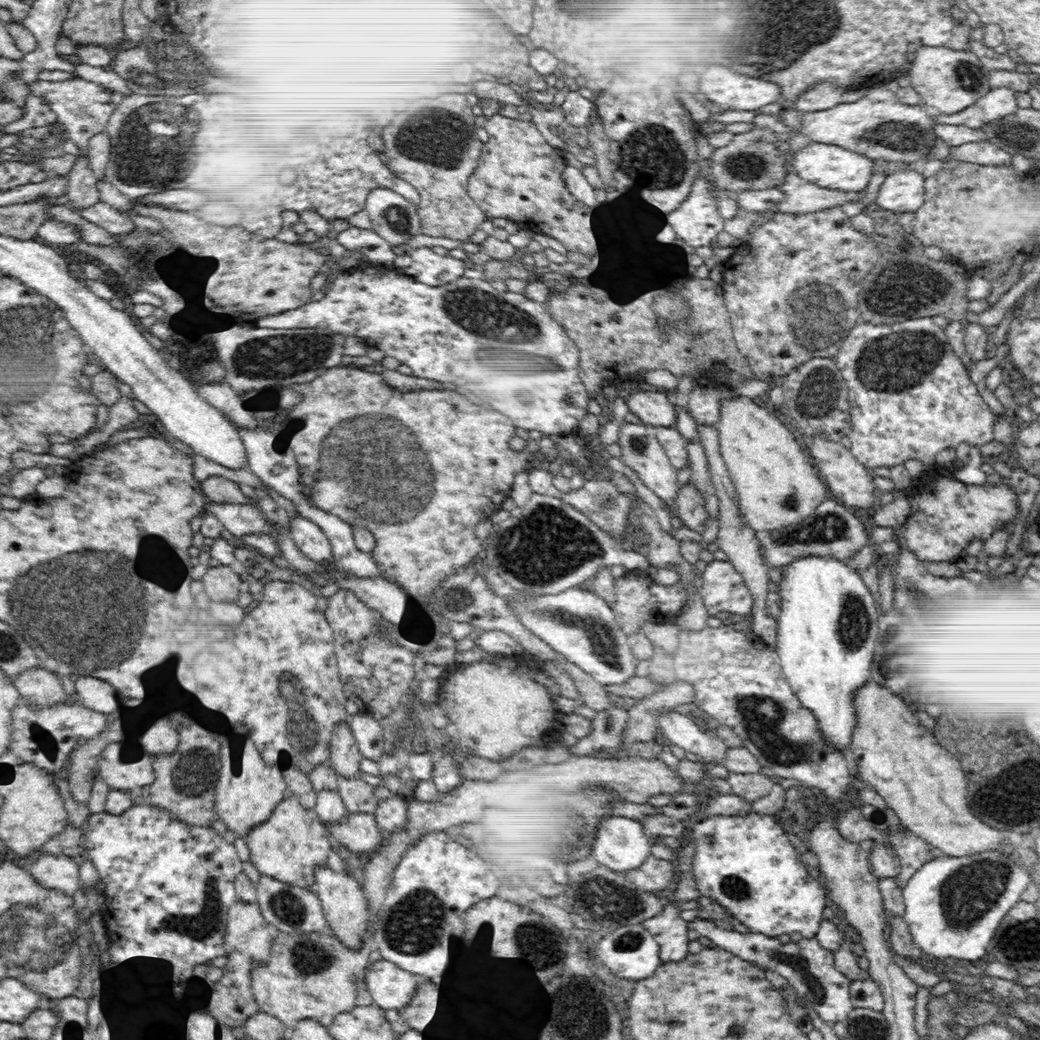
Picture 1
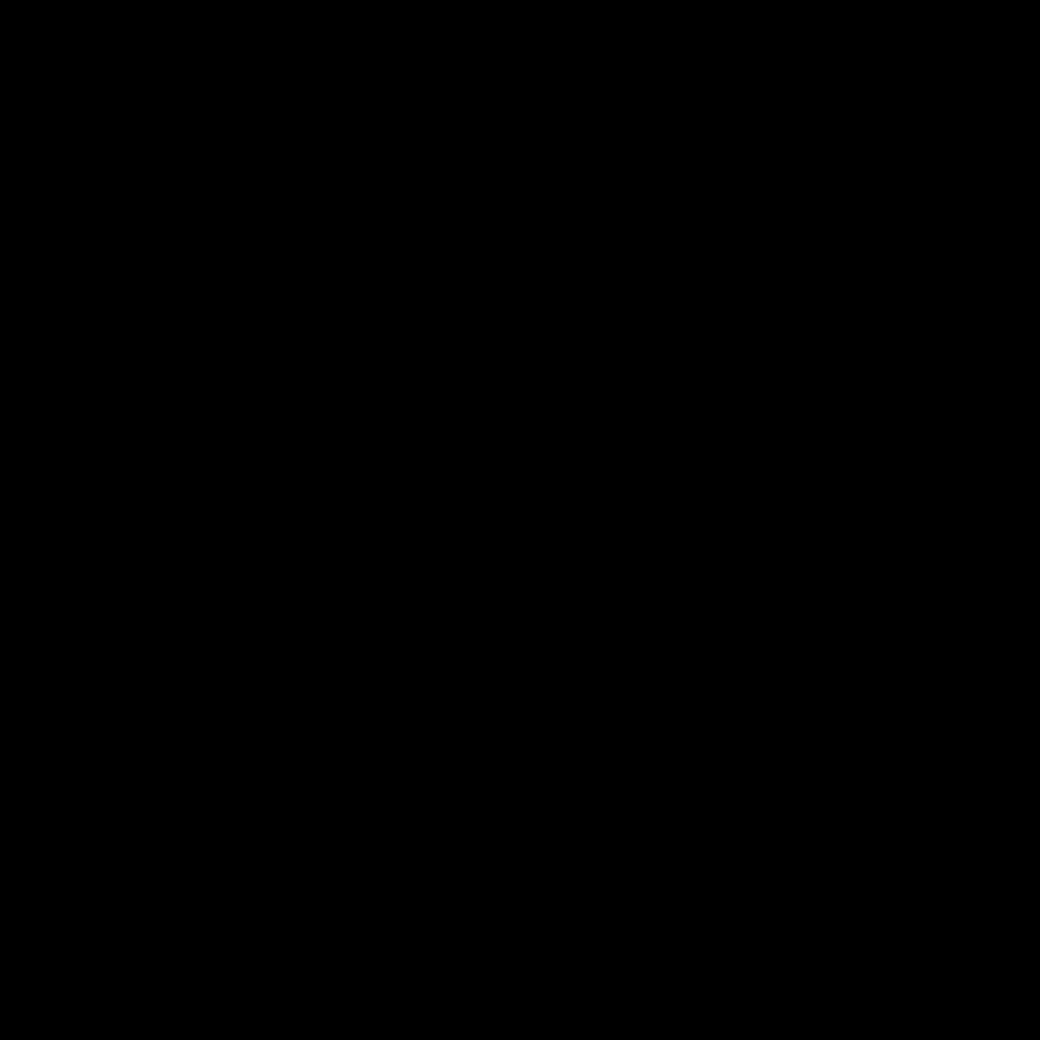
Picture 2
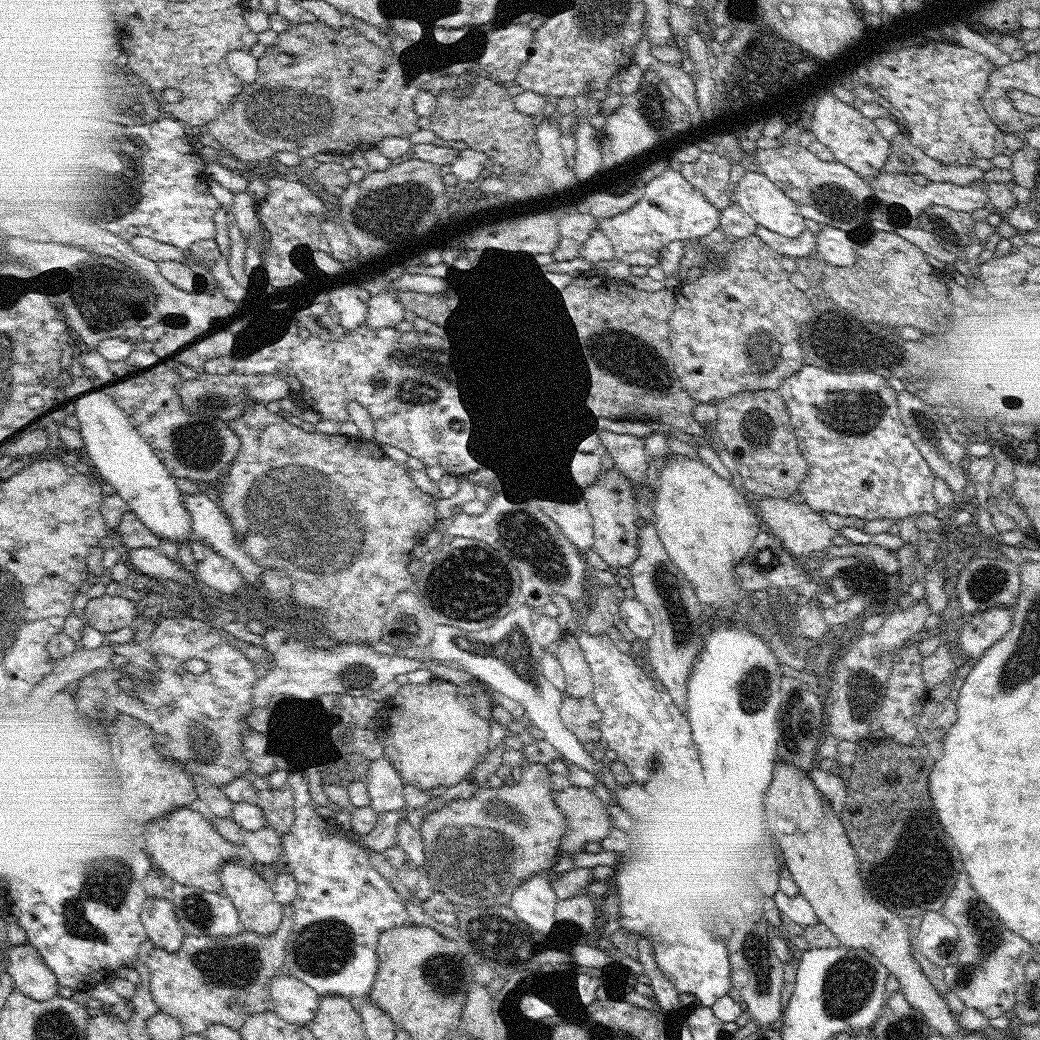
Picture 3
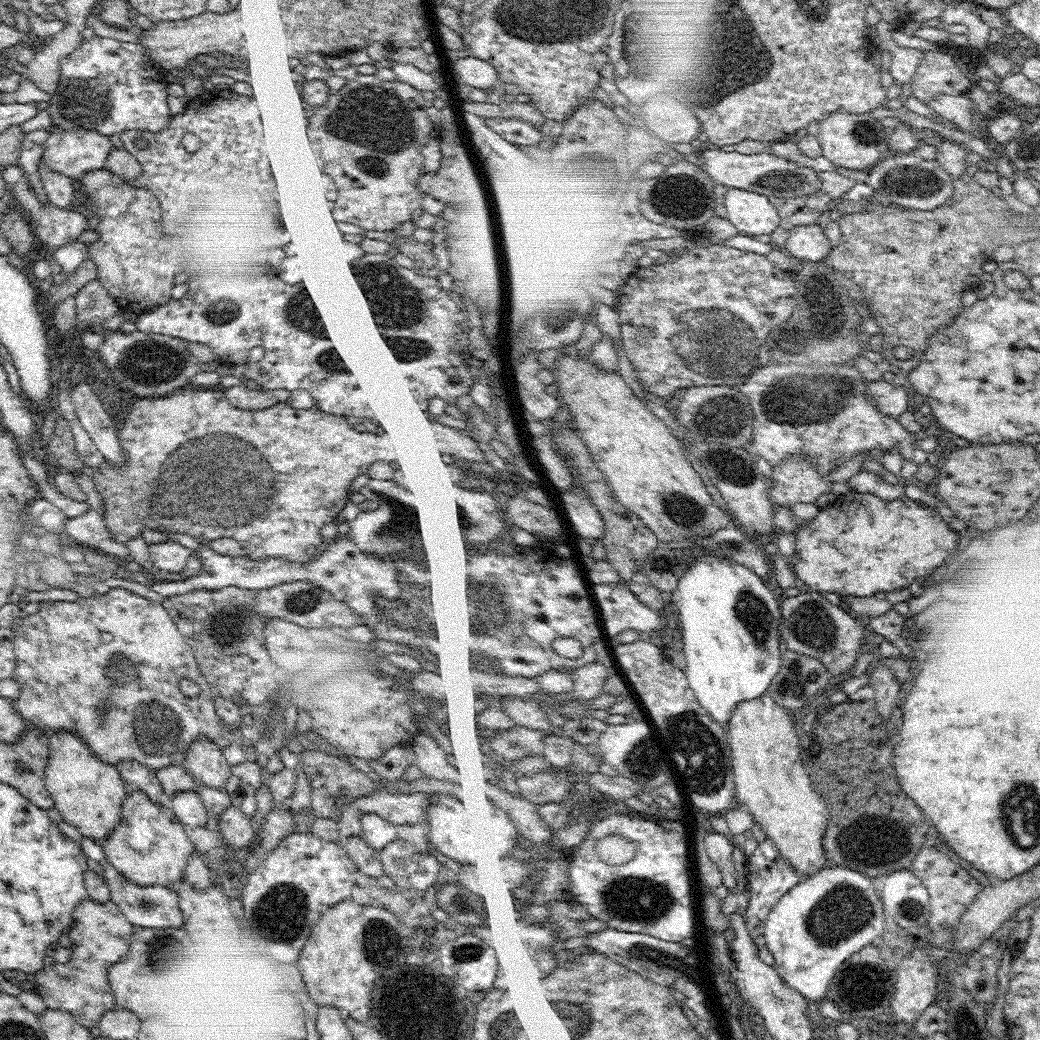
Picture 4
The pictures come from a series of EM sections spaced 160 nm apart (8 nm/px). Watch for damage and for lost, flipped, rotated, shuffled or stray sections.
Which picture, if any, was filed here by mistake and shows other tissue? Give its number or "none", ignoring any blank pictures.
none

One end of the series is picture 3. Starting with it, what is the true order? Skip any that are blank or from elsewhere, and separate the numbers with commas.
3, 1, 4

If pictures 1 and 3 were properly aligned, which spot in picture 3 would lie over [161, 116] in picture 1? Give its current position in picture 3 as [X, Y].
[109, 152]

